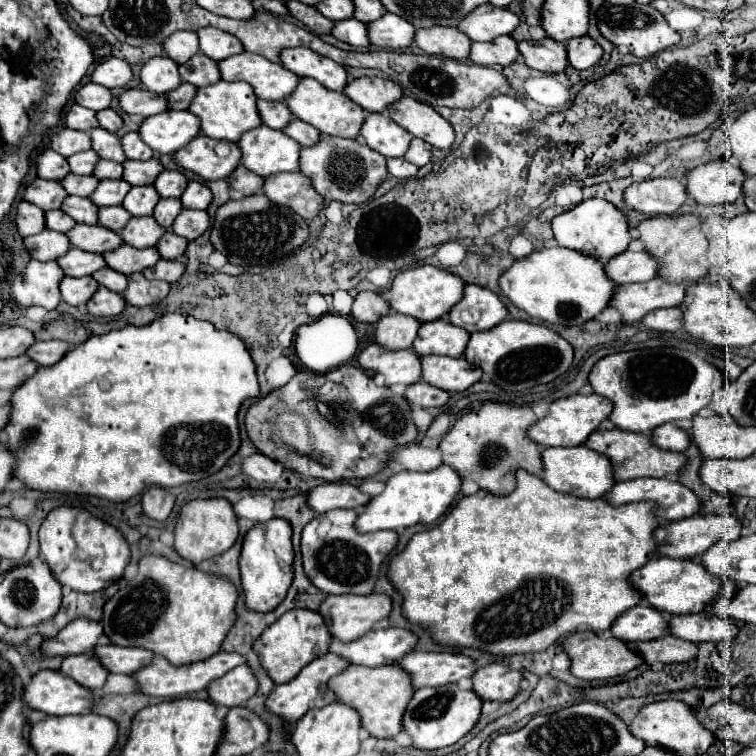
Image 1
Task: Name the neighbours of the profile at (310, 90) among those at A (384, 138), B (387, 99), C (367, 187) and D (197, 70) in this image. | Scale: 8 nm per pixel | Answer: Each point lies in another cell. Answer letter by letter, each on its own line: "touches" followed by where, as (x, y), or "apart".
A: touches (361, 124)
B: touches (354, 102)
C: touches (339, 136)
D: apart

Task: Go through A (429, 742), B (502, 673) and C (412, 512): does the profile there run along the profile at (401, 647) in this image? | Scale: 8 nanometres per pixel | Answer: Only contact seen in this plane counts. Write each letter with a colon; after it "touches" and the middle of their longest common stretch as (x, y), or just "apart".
A: apart
B: apart
C: apart

